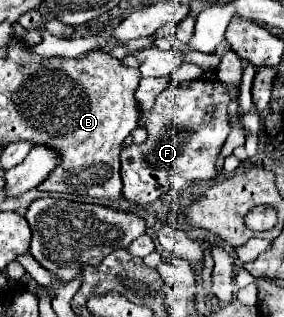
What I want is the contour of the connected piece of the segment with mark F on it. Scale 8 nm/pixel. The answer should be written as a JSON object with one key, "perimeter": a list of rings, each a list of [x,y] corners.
{"perimeter":[[[192,79],[186,83],[170,83],[154,101],[152,109],[148,111],[148,115],[166,115],[166,119],[150,119],[146,123],[146,131],[148,131],[148,139],[142,145],[130,145],[128,149],[122,151],[122,181],[124,181],[124,189],[122,195],[124,199],[136,203],[136,205],[146,205],[146,203],[154,203],[160,195],[168,193],[170,189],[170,177],[172,175],[180,175],[186,179],[210,179],[216,177],[216,169],[214,163],[218,159],[218,153],[226,141],[226,137],[232,131],[232,121],[228,115],[228,103],[238,97],[238,89],[236,85],[230,83],[222,83],[220,79],[216,79],[216,85],[212,85],[212,81],[204,81],[204,79]]]}

